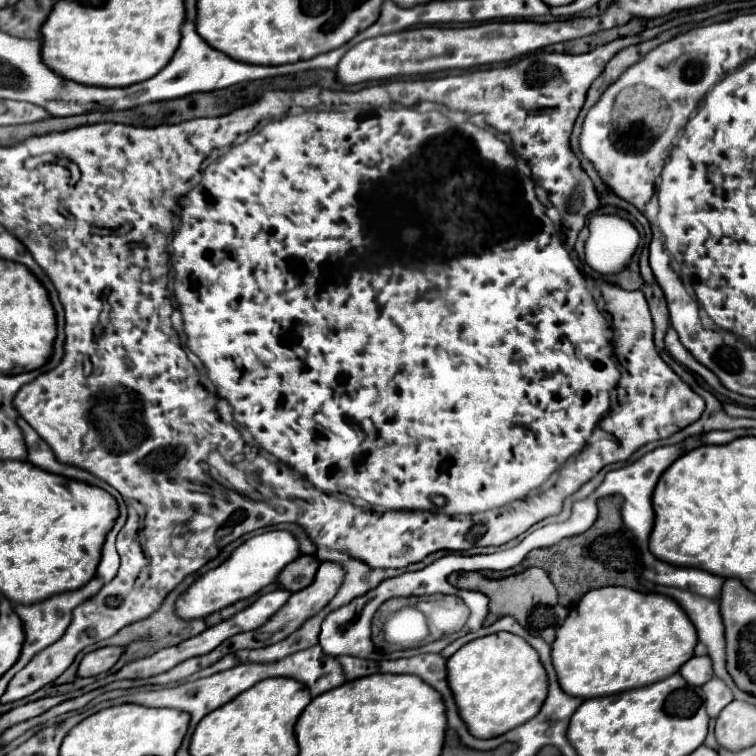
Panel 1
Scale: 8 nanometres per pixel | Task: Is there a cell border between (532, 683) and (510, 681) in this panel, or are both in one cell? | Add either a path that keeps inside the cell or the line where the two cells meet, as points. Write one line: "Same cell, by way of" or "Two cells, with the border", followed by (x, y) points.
Same cell, by way of (520, 679)

